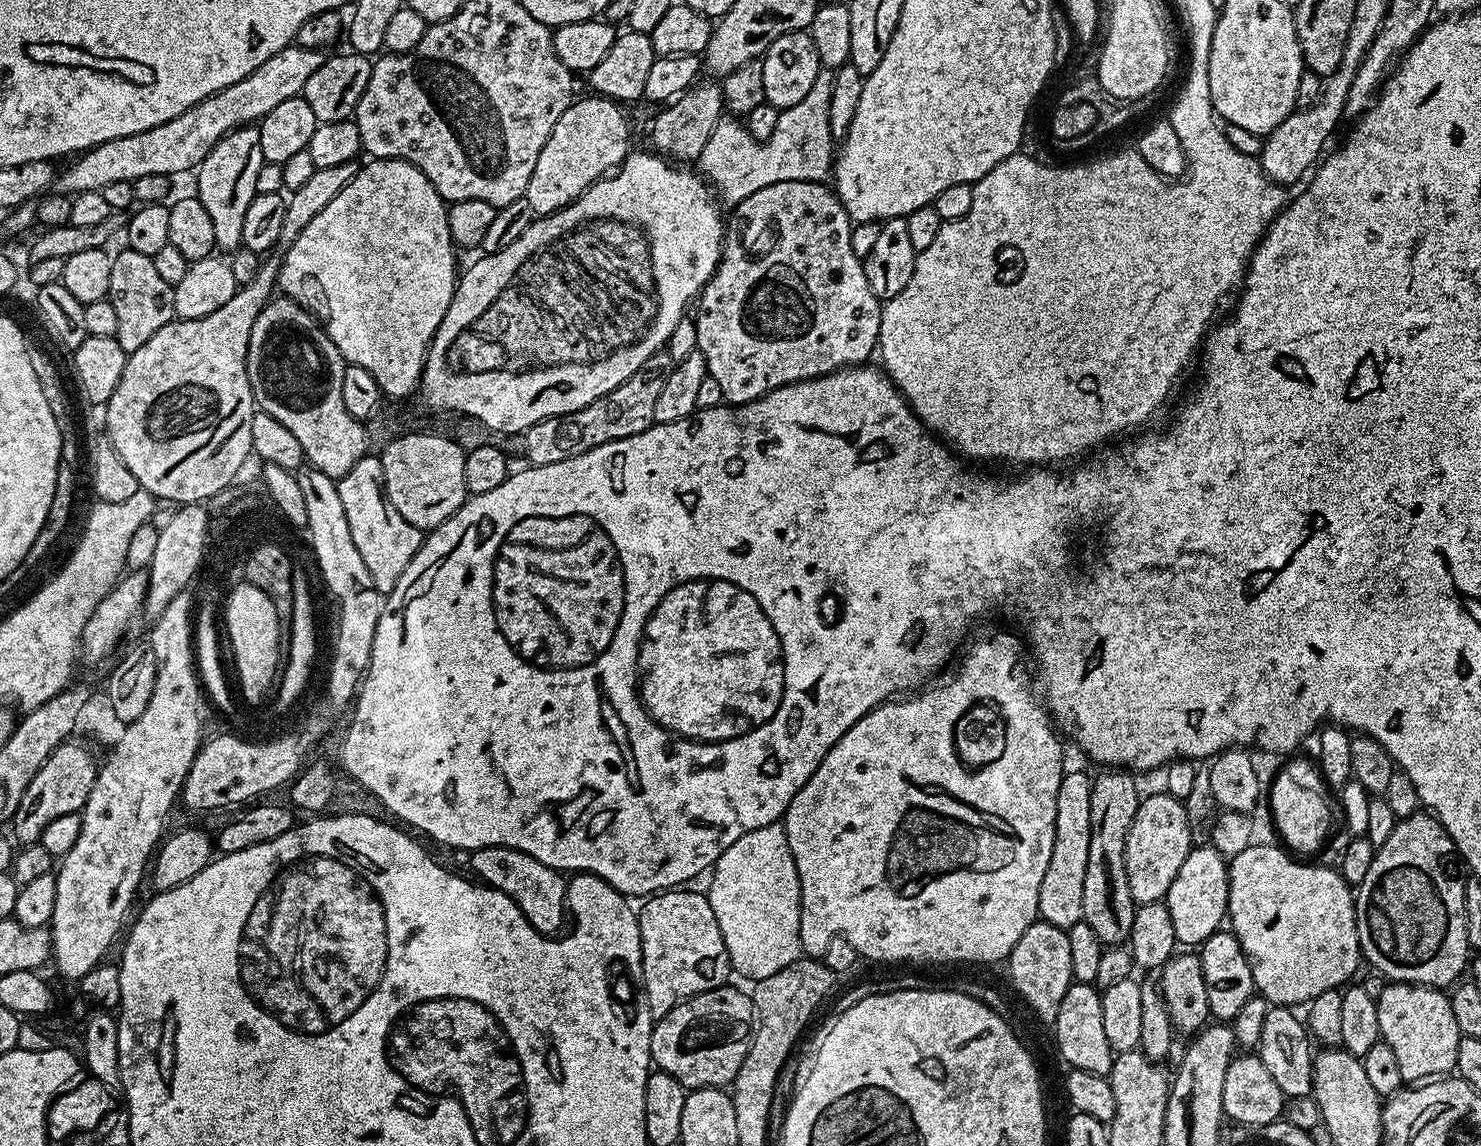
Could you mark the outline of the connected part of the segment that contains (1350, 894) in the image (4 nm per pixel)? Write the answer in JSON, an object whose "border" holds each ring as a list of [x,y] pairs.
{"border":[[[1253,842],[1249,848],[1242,850],[1242,854],[1231,857],[1228,865],[1228,914],[1226,920],[1230,925],[1231,932],[1238,938],[1238,942],[1250,962],[1250,970],[1254,974],[1254,982],[1256,983],[1256,992],[1272,1006],[1307,1005],[1309,1000],[1318,998],[1318,994],[1322,994],[1331,988],[1340,988],[1347,985],[1351,981],[1348,979],[1355,974],[1356,967],[1362,964],[1360,943],[1358,942],[1358,922],[1356,921],[1356,897],[1353,885],[1345,882],[1343,876],[1335,867],[1327,868],[1324,864],[1299,864],[1298,861],[1291,860],[1291,858],[1296,859],[1289,855],[1283,847],[1277,846],[1275,848],[1272,844]]]}

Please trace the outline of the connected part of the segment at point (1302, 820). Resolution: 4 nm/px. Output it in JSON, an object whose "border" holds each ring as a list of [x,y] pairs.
{"border":[[[1296,760],[1292,768],[1285,767],[1270,785],[1272,791],[1272,820],[1280,831],[1283,847],[1296,852],[1316,852],[1328,836],[1332,824],[1332,808],[1324,797],[1325,782],[1315,763]]]}

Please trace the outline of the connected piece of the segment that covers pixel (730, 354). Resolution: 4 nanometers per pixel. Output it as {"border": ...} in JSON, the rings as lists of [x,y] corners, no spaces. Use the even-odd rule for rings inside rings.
{"border":[[[816,181],[777,182],[765,186],[750,194],[736,207],[731,209],[726,220],[724,239],[720,250],[720,265],[708,280],[706,287],[698,297],[700,309],[694,312],[696,322],[696,346],[708,363],[708,374],[715,378],[722,389],[725,401],[729,405],[754,402],[774,390],[787,384],[797,384],[803,380],[813,380],[831,372],[849,366],[860,366],[865,363],[868,355],[877,351],[880,342],[880,309],[882,302],[870,290],[870,282],[866,282],[866,270],[863,259],[854,254],[851,245],[851,232],[854,222],[848,217],[844,203],[836,197],[835,191],[827,183]]]}

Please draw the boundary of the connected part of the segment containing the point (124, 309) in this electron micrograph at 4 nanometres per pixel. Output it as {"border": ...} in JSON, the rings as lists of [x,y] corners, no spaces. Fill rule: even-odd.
{"border":[[[125,247],[124,252],[112,256],[110,266],[110,286],[106,299],[118,313],[118,330],[115,338],[122,350],[131,354],[138,346],[146,346],[162,326],[172,323],[174,310],[174,285],[165,282],[158,275],[151,256],[138,254],[133,248]]]}

